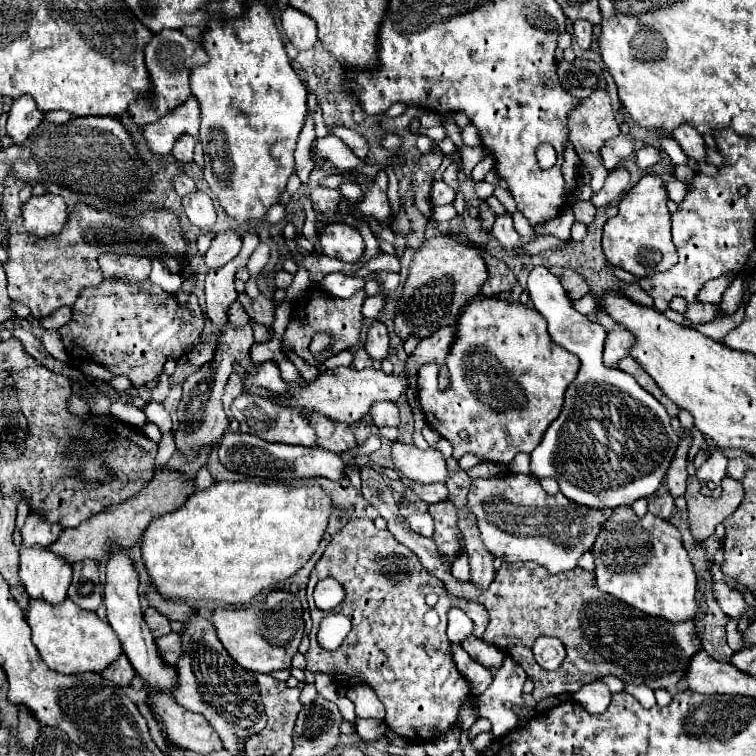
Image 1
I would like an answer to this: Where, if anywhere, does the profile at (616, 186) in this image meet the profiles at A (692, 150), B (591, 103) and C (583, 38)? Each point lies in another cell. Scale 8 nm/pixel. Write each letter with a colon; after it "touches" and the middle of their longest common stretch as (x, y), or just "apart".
A: apart
B: touches (603, 183)
C: apart

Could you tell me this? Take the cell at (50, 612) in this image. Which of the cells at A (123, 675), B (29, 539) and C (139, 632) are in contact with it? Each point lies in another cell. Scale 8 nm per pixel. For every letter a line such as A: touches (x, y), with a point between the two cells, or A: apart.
A: touches (111, 662)
B: apart
C: touches (116, 635)

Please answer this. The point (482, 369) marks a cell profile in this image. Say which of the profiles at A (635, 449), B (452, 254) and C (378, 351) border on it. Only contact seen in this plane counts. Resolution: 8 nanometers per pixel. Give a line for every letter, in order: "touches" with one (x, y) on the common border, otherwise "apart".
A: touches (569, 383)
B: touches (463, 307)
C: apart

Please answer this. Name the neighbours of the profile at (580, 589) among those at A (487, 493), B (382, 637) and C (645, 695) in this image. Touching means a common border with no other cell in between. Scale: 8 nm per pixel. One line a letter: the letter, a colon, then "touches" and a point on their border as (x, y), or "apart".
A: touches (541, 566)
B: touches (437, 577)
C: touches (641, 684)

